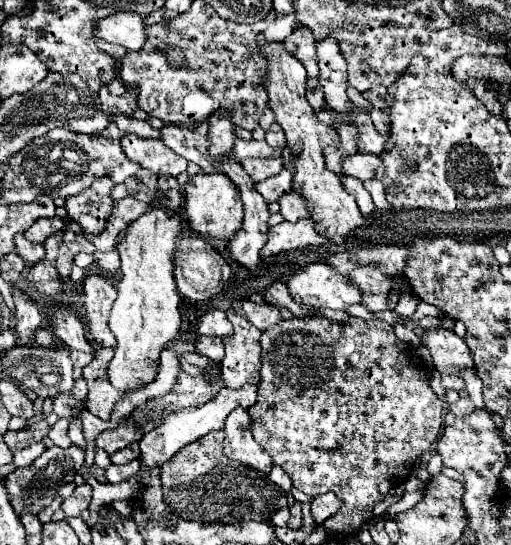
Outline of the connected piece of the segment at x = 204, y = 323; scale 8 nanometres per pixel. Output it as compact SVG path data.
M208 310L198 322L198 334L222 338L233 334L233 326L228 324L228 318L222 310Z

